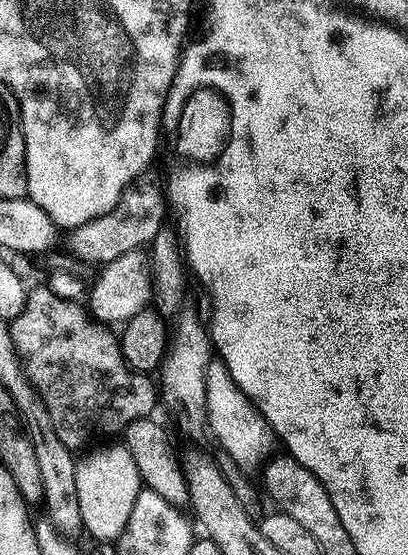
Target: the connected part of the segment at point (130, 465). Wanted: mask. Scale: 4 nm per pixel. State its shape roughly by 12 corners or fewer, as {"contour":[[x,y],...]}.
{"contour":[[123,443],[76,463],[83,532],[118,539],[142,482]]}

